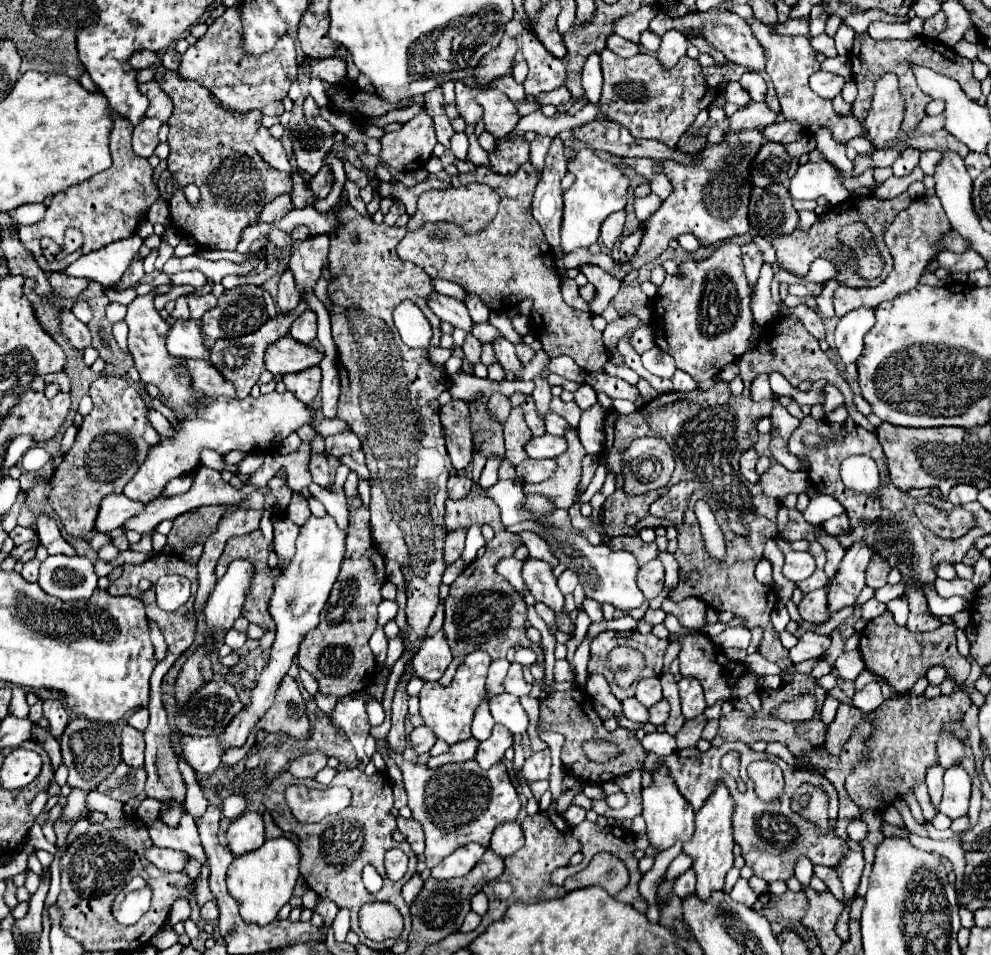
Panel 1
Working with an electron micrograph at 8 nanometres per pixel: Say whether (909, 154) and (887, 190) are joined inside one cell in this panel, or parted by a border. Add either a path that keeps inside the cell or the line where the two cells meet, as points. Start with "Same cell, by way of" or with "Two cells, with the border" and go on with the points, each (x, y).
Two cells, with the border (894, 175), (898, 177), (906, 176), (907, 174), (910, 174), (918, 165)

